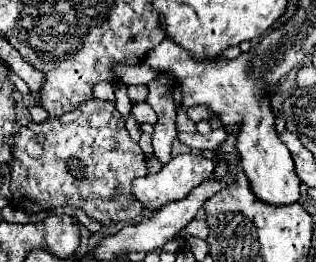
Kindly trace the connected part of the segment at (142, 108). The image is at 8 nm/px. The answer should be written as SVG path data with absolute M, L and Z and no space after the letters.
M135 103L135 105L131 107L131 115L135 117L135 121L137 121L137 125L139 125L139 127L141 127L141 125L145 125L145 123L155 125L155 121L157 121L155 111L153 111L147 103Z

